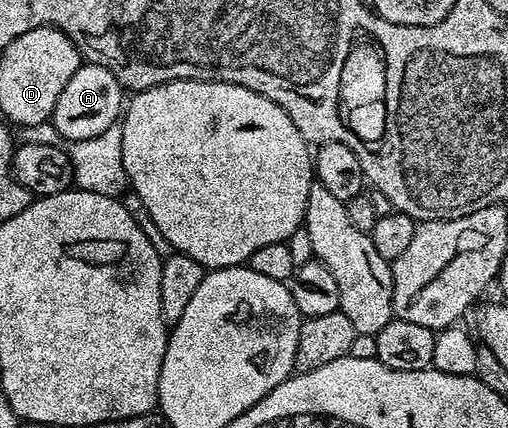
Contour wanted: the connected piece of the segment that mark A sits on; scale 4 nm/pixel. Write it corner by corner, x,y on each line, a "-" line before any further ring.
84,61
58,96
58,105
54,105
50,122
61,140
68,139
69,144
86,141
106,133
106,129
121,118
125,103
125,88
121,87
114,73
102,65

